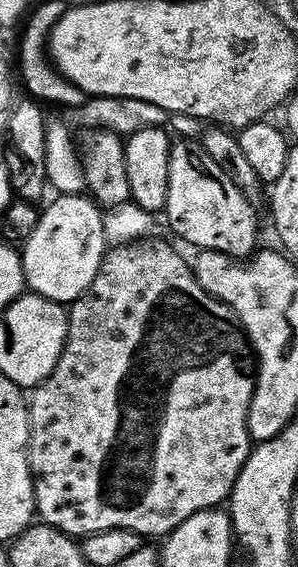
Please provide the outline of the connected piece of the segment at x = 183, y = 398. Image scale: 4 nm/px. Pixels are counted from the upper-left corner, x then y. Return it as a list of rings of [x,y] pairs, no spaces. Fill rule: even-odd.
[[[151,240],[119,243],[104,252],[103,262],[93,283],[89,283],[87,290],[76,301],[70,302],[67,338],[57,359],[57,367],[53,367],[48,377],[29,393],[27,458],[35,492],[35,512],[42,524],[51,525],[76,539],[106,529],[128,529],[142,533],[147,539],[151,539],[155,529],[160,535],[173,532],[177,526],[185,523],[185,519],[189,519],[189,515],[222,506],[230,498],[237,475],[253,448],[247,416],[255,390],[257,361],[247,334],[232,309],[209,295],[209,291],[197,283],[195,270],[188,258],[186,261],[167,241]]]

